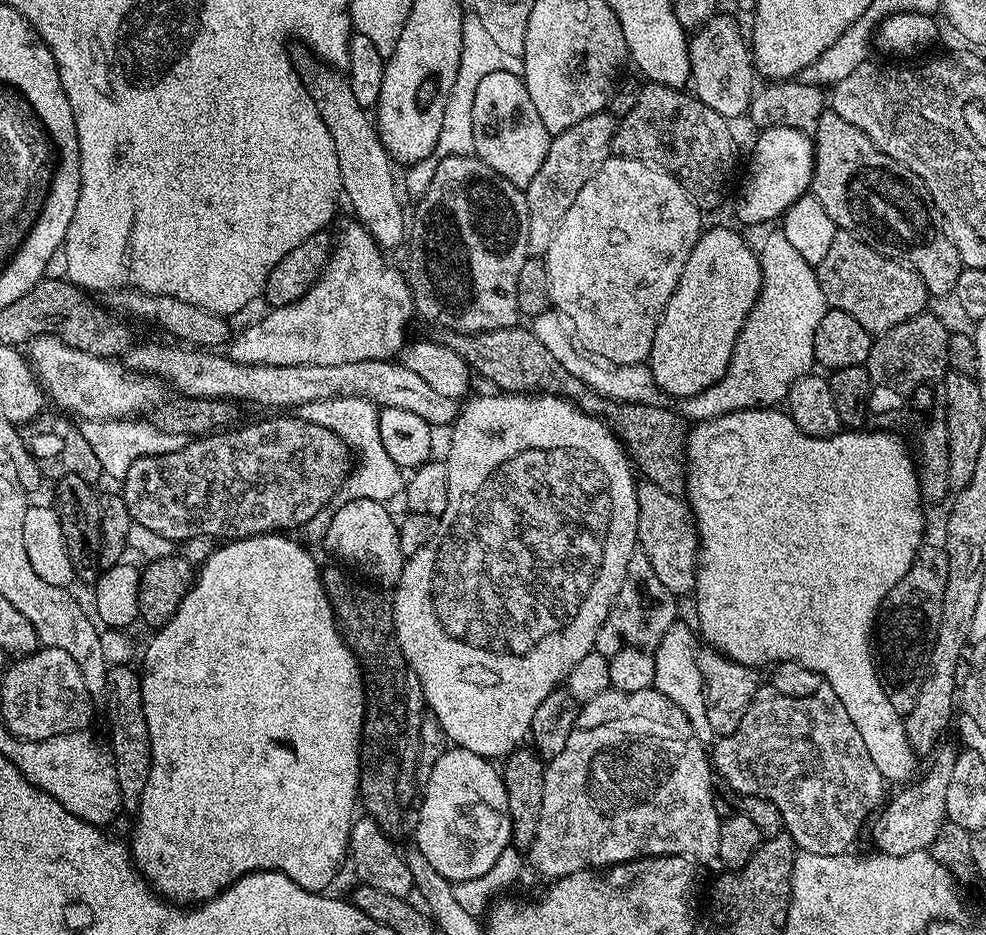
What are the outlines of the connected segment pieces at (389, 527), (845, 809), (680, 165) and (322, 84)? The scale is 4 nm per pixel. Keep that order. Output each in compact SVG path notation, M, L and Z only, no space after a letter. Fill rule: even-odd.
M350 500L341 505L324 532L325 546L341 560L337 560L341 565L347 566L353 573L367 578L381 589L395 589L406 559L402 554L397 517L392 517L384 509L387 507L378 500Z
M771 686L760 687L738 730L719 737L712 746L710 763L715 775L719 779L721 776L734 791L740 792L741 797L761 796L774 802L784 819L787 835L791 836L793 845L802 852L847 853L851 849L848 847L859 838L864 823L873 819L874 813L886 800L883 774L878 766L874 766L862 743L862 734L858 734L854 722L850 722L846 706L838 702L838 694L834 694L834 690L827 686L810 694L810 698L786 698L786 694L778 694L778 690Z
M648 82L640 88L638 103L630 109L630 114L619 117L616 132L612 135L612 151L617 156L640 160L670 173L699 208L708 210L718 207L732 188L736 170L736 144L732 127L725 116L710 110L710 106L706 106L691 91Z
M319 66L320 68L312 68L306 72L306 87L312 94L312 99L316 102L316 109L318 114L322 118L322 122L326 122L326 130L330 130L330 138L334 138L334 150L338 153L338 170L340 171L340 187L342 189L343 195L346 197L348 195L348 200L352 203L353 208L356 210L354 212L355 219L359 220L361 224L364 225L364 229L372 235L376 240L377 244L380 245L381 249L389 250L388 248L396 248L405 243L406 240L406 212L404 216L404 208L400 205L401 193L398 191L398 176L392 173L392 168L394 169L394 161L391 156L388 155L386 146L382 146L380 141L380 132L376 129L376 121L370 115L369 109L358 106L357 100L354 99L354 94L350 91L350 86L348 85L347 79L339 71L333 70L328 66Z

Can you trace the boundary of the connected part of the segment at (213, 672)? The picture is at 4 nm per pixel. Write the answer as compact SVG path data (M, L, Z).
M265 534L262 536L251 536L245 540L234 540L224 542L219 545L217 552L212 552L204 560L204 565L199 565L195 573L192 588L182 598L174 618L166 626L155 629L151 633L152 641L148 644L148 649L144 652L144 668L140 672L140 685L142 686L142 704L144 706L144 717L146 726L150 730L150 750L152 751L152 769L146 778L146 790L142 790L140 808L134 814L136 829L132 832L130 839L130 851L132 862L141 876L148 881L153 892L159 894L169 902L175 902L180 906L195 906L203 904L205 900L212 900L223 888L228 888L236 880L241 880L243 876L249 876L251 872L281 872L286 874L298 886L302 886L311 892L324 892L336 880L336 875L340 872L340 867L346 864L346 857L349 855L348 843L352 833L354 817L358 812L358 797L360 794L360 739L364 729L364 673L361 672L354 654L346 646L346 642L340 637L340 627L336 624L336 619L332 613L332 607L328 601L326 590L320 581L322 571L321 565L316 565L316 560L299 544L296 540L291 540L288 534Z

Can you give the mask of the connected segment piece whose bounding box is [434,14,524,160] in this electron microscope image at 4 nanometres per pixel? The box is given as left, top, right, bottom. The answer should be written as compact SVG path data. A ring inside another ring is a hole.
M472 14L472 48L462 46L462 58L458 66L458 76L464 76L464 80L454 78L454 90L450 90L450 98L446 102L446 114L442 118L442 134L438 134L438 146L434 153L436 160L450 158L451 156L471 156L474 153L474 93L482 78L486 74L498 74L498 70L511 70L519 77L524 75L523 59L514 54L506 54L486 34L486 26L482 26L479 15Z

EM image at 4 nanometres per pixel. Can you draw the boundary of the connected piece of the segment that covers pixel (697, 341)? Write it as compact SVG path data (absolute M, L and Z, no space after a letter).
M712 228L701 231L698 242L694 246L694 250L690 250L690 258L686 262L686 266L682 270L682 278L678 278L678 286L674 290L674 294L670 298L670 302L666 306L666 310L660 316L660 325L654 334L654 346L650 357L650 365L652 364L651 379L656 381L661 393L668 392L675 398L687 398L696 395L696 393L706 390L710 386L717 384L726 374L726 366L730 366L730 358L734 352L734 344L738 338L738 334L742 330L742 326L746 322L746 318L752 313L752 308L756 305L760 298L760 257L751 248L738 233L732 228Z

